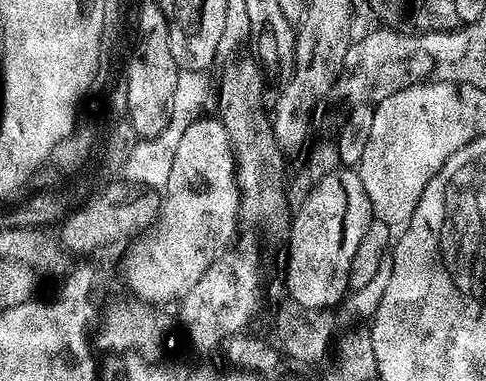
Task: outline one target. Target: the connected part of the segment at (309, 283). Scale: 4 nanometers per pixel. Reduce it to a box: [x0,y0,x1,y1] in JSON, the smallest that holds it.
[286,166,372,309]

